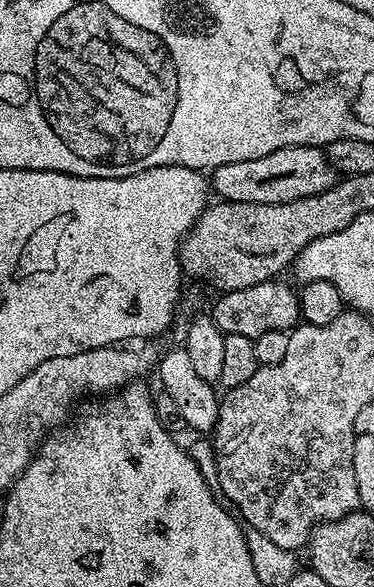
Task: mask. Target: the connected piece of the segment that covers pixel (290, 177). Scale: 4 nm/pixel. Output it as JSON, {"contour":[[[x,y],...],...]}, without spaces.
{"contour":[[[304,144],[263,154],[263,158],[247,162],[231,162],[227,166],[214,168],[211,172],[211,188],[216,195],[218,192],[221,200],[278,204],[323,194],[331,185],[337,183],[338,179],[338,171],[331,166],[324,151]]]}

